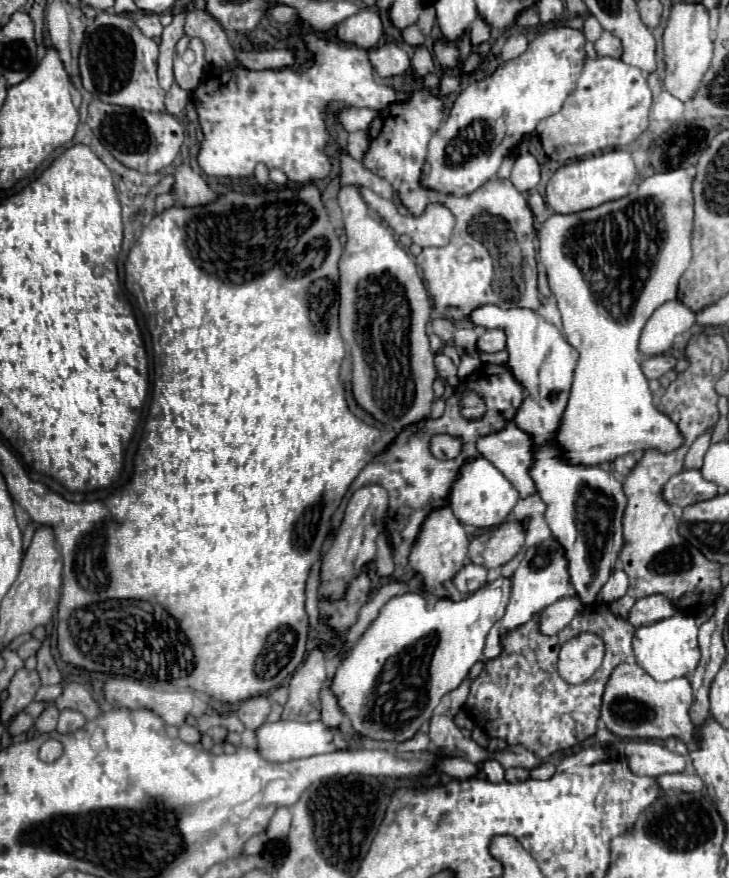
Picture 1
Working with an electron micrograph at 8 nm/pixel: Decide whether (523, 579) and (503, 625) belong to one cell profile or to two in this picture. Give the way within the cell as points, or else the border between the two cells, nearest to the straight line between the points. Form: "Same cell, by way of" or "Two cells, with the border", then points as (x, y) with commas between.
Same cell, by way of (519, 606)

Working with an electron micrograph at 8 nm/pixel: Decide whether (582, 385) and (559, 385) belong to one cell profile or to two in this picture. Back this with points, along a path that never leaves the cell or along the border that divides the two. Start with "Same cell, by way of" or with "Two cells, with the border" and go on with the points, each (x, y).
Two cells, with the border (561, 331), (566, 336), (568, 343), (578, 351), (579, 359), (573, 374), (566, 410), (562, 415), (561, 426), (558, 427), (555, 438), (557, 440)

